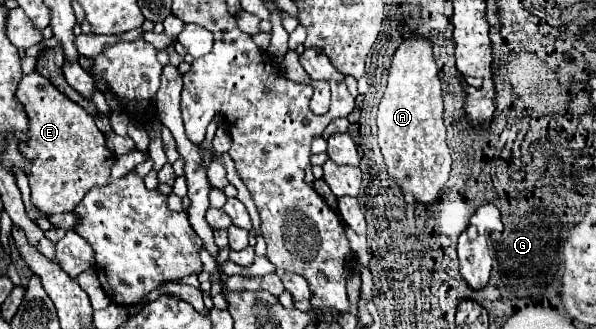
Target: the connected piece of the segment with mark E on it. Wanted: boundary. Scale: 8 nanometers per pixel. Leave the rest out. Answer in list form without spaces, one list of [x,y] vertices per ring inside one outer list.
[[[40,73],[24,75],[18,85],[16,101],[22,103],[28,117],[28,133],[18,133],[18,149],[30,163],[26,169],[32,203],[44,215],[70,213],[84,195],[102,183],[108,183],[114,153],[108,151],[105,136],[92,116],[63,95]]]

